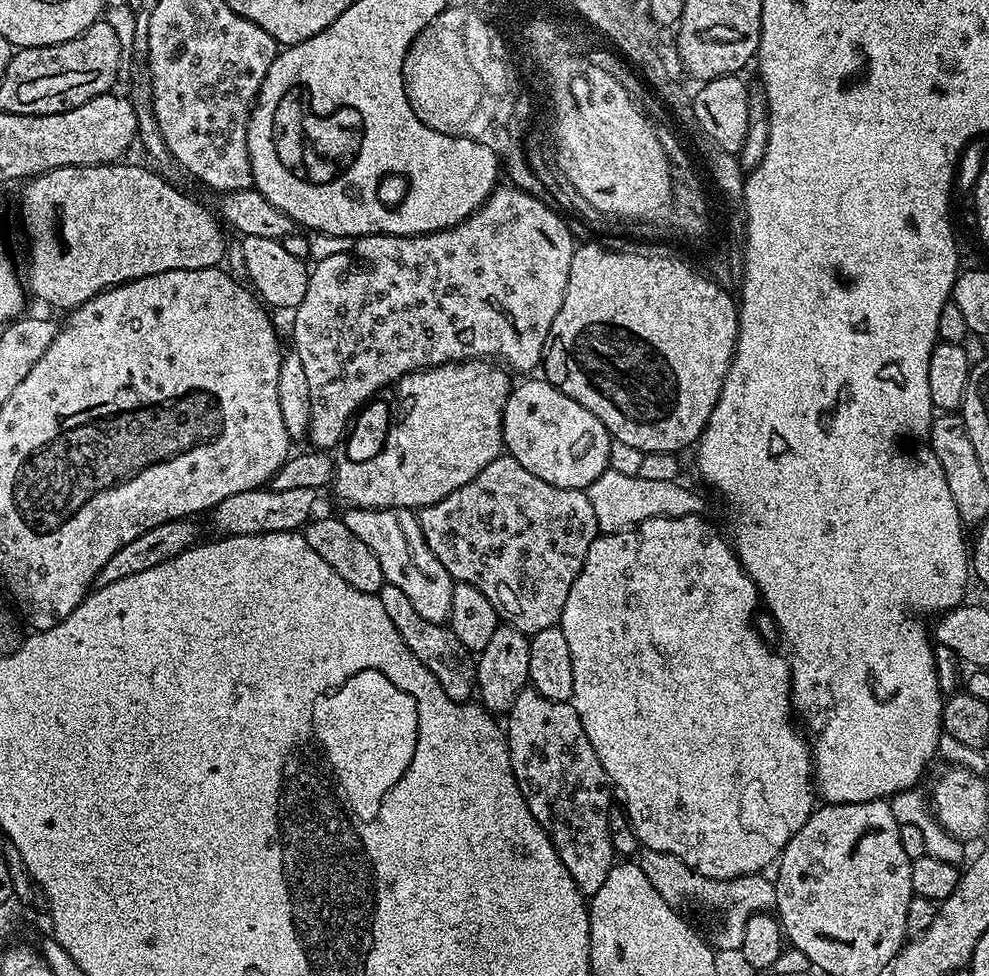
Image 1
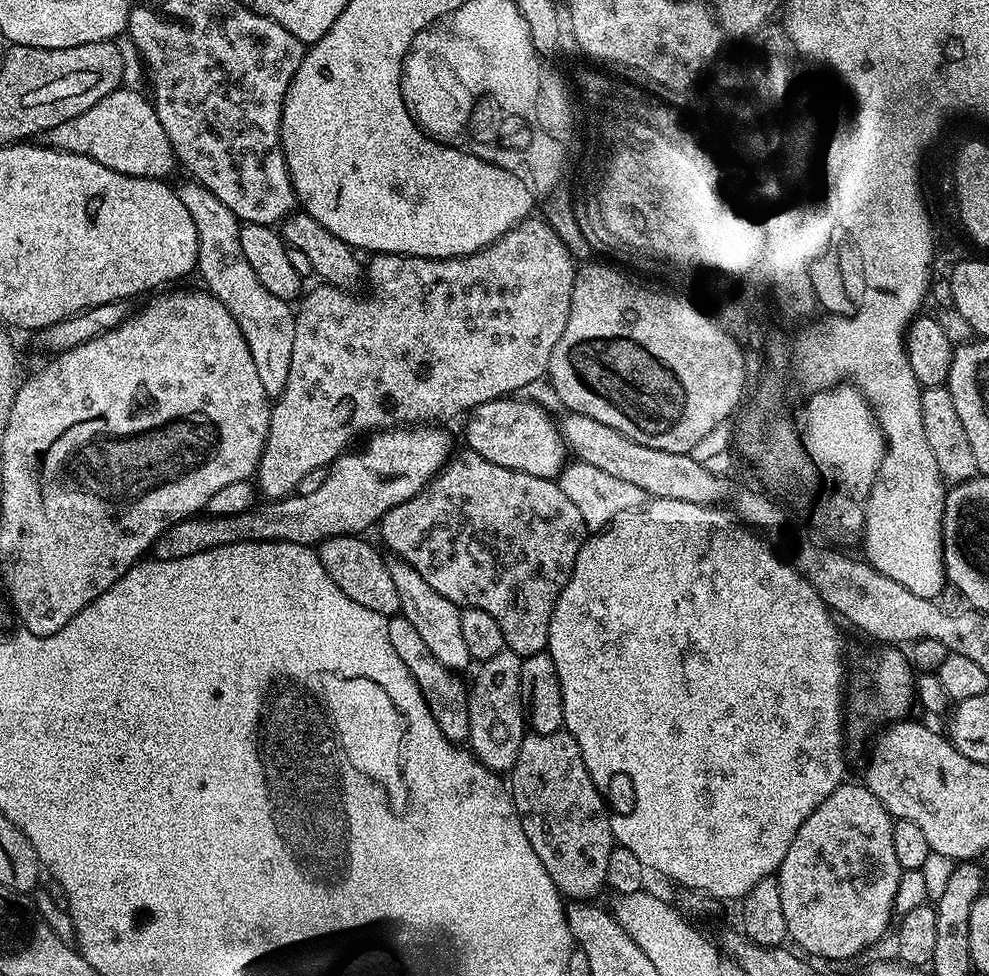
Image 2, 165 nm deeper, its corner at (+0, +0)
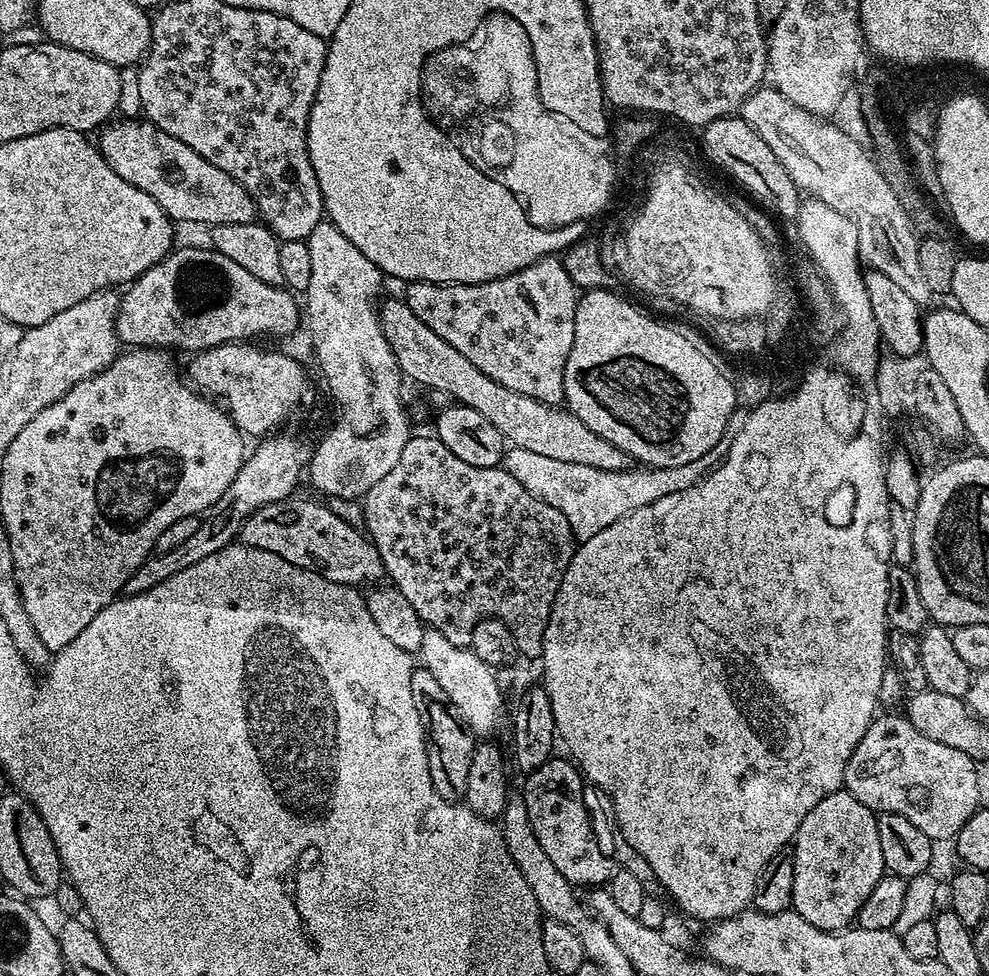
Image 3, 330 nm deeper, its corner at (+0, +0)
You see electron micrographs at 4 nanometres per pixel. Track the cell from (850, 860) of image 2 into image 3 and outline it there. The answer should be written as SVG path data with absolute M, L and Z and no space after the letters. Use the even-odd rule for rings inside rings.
M841 790L822 798L806 818L802 818L802 826L798 826L796 838L790 851L794 858L794 894L791 911L797 912L810 926L818 926L818 930L827 932L843 932L855 921L858 910L862 910L862 902L878 886L878 882L886 875L882 862L882 846L878 843L877 813L871 808L862 806L854 794Z

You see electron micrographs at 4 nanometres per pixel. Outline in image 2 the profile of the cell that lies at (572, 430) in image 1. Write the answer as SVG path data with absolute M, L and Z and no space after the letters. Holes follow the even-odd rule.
M520 398L491 400L471 409L466 416L468 425L464 428L467 447L498 466L556 480L570 456L567 444L560 437L557 421L554 416L552 420L542 405L516 399Z

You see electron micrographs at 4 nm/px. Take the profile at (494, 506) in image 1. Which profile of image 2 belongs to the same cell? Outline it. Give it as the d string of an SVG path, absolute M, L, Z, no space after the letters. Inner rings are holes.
M464 450L461 456L453 455L448 463L441 468L440 475L432 477L423 492L414 494L412 498L394 506L390 512L387 512L379 522L378 531L380 531L381 538L384 539L383 547L385 549L387 549L386 547L393 548L399 559L414 566L414 570L418 570L418 574L422 574L422 578L426 578L426 582L430 582L430 586L434 586L434 590L438 590L438 594L442 594L442 598L454 602L461 610L466 608L486 610L490 614L490 618L494 618L494 622L498 622L498 626L502 626L507 651L516 652L522 658L533 656L547 649L552 611L574 570L574 562L586 539L584 519L578 506L574 506L574 502L570 502L570 498L566 498L566 494L562 494L556 480L538 478L534 474L498 466L471 450Z

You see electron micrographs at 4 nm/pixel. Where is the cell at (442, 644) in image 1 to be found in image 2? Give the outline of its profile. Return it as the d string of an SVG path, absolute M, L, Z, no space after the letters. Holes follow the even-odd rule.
M403 614L391 617L388 621L388 629L390 630L390 646L394 646L398 658L402 658L406 670L410 670L412 680L418 682L418 690L422 690L434 722L438 722L438 728L442 730L447 740L467 741L470 730L469 685L465 681L463 684L456 677L459 675L455 671L442 666L442 662L438 662L438 658L434 658L434 653L426 647L426 641L418 634L418 630L414 630L414 626L410 626L410 622Z

